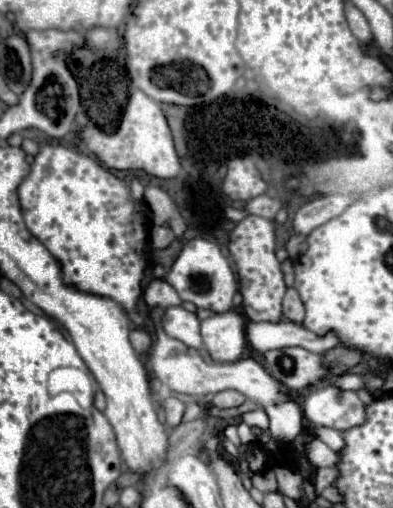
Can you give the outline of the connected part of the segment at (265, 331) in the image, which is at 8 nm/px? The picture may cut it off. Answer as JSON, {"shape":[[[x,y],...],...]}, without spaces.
{"shape":[[[291,320],[247,322],[245,334],[247,334],[247,342],[261,354],[275,348],[287,348],[287,346],[301,346],[315,354],[323,354],[339,344],[333,332],[325,336],[317,336],[309,332],[303,324],[295,324]]]}

